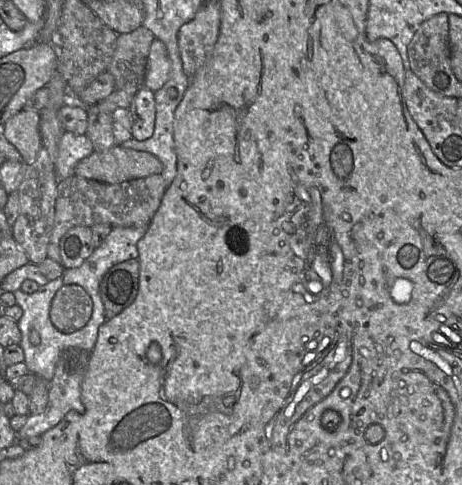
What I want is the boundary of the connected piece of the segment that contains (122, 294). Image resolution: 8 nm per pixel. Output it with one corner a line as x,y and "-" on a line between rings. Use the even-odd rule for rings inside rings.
138,258
118,263
107,271
99,288
107,320
133,303
138,292
138,283

